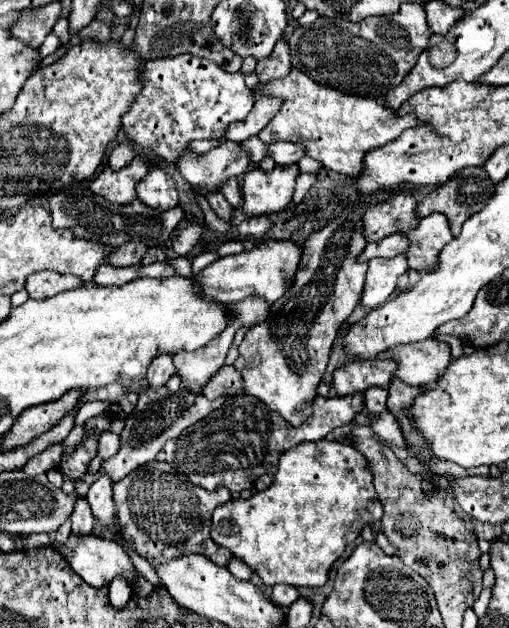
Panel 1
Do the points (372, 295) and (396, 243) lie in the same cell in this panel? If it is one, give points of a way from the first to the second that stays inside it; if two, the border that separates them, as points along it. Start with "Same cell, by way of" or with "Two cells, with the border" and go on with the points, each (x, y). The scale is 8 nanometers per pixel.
Two cells, with the border (368, 261), (378, 257), (392, 258), (395, 256), (400, 256), (401, 254), (405, 254)

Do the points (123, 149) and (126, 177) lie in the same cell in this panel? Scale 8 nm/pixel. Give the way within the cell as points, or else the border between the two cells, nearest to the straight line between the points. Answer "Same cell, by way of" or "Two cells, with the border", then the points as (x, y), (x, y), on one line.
Two cells, with the border (106, 165), (108, 167), (113, 168), (113, 170), (120, 170), (121, 168), (127, 167), (127, 164), (130, 164), (131, 160), (133, 160), (135, 156)

